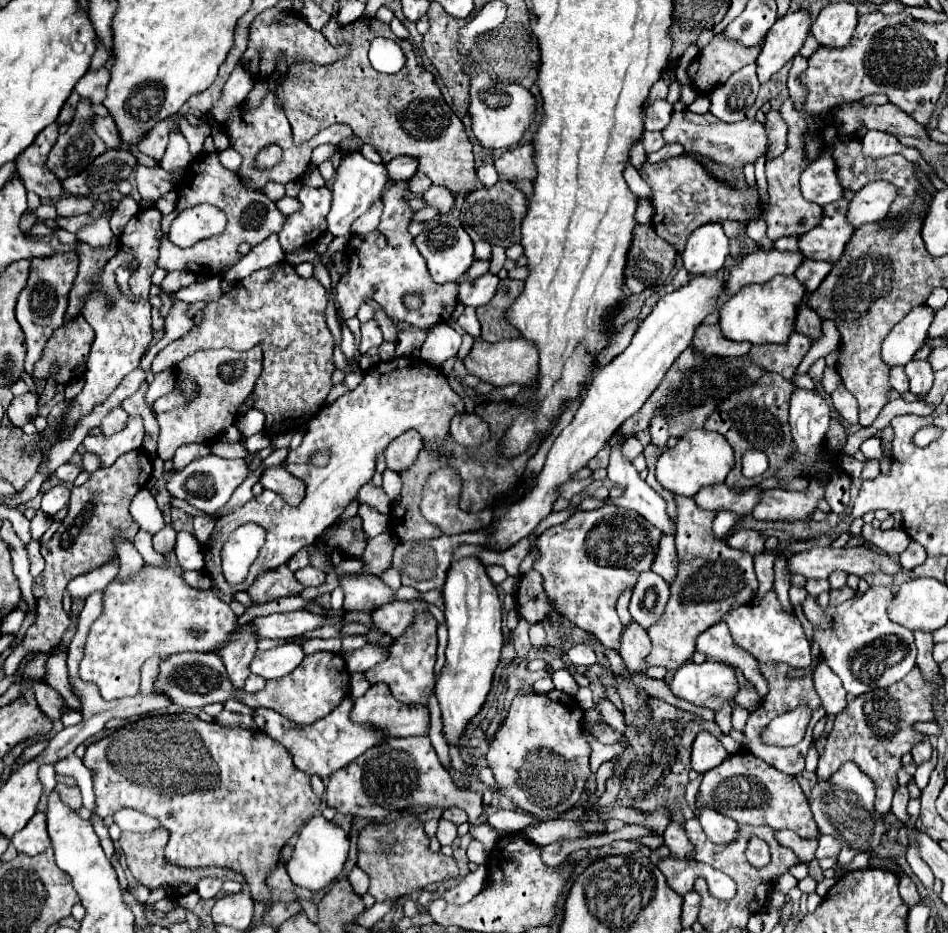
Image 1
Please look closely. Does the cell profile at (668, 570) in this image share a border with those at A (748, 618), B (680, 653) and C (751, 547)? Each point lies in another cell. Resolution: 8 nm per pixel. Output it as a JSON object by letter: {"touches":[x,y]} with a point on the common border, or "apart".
{"A":"apart","B":{"touches":[678,559]},"C":"apart"}

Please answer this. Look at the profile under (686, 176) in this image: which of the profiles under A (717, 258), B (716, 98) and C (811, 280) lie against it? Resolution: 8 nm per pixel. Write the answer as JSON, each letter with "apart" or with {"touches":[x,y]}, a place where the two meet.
{"A":{"touches":[696,229]},"B":"apart","C":"apart"}

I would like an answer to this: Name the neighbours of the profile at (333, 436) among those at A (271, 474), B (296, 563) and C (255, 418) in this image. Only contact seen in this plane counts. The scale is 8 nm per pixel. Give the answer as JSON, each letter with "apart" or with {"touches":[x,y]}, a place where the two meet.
{"A":{"touches":[294,478]},"B":{"touches":[296,553]},"C":"apart"}

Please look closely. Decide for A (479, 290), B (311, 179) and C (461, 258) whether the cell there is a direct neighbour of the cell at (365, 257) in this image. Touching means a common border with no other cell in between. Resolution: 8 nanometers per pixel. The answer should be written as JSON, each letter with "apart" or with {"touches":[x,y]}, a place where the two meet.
{"A":{"touches":[456,293]},"B":"apart","C":{"touches":[427,266]}}

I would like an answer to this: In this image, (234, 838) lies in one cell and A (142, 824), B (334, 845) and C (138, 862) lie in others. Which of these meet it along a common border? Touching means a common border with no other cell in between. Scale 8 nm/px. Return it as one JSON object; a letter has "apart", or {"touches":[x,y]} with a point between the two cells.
{"A":{"touches":[141,813]},"B":{"touches":[306,822]},"C":{"touches":[199,866]}}

